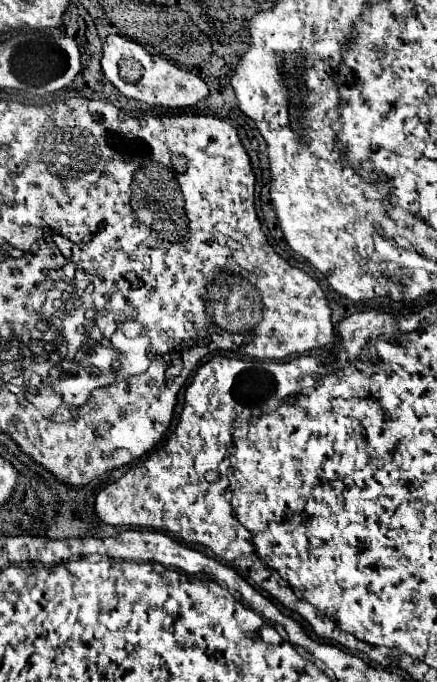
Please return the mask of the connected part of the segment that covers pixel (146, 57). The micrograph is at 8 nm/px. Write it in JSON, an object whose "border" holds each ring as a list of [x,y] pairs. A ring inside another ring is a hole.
{"border":[[[108,35],[102,49],[102,71],[106,79],[126,97],[144,101],[148,105],[164,105],[164,107],[188,107],[208,97],[206,83],[184,69],[178,69],[168,59],[148,53],[136,41],[122,35]]]}

